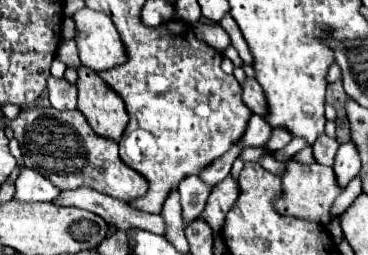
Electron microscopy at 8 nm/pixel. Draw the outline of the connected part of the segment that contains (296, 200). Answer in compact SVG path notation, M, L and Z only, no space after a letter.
M288 161L288 169L282 177L282 191L284 191L282 199L276 201L278 213L294 215L294 217L302 217L302 219L308 219L308 221L328 225L330 209L332 209L336 197L344 189L340 189L340 185L336 185L336 173L334 173L332 167L326 167L326 165L320 165L320 163L304 165L304 163L298 163L298 161Z

